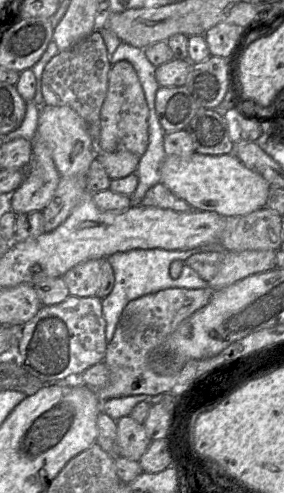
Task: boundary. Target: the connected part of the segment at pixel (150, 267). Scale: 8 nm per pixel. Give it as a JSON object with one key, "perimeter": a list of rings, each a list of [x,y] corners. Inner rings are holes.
{"perimeter":[[[208,243],[190,250],[133,249],[125,252],[116,252],[105,258],[110,262],[114,271],[114,287],[102,299],[102,313],[106,321],[105,337],[107,344],[112,340],[122,311],[130,301],[167,288],[205,289],[209,287],[208,283],[186,264],[186,260],[196,253],[220,252],[224,250],[219,243]],[[176,260],[182,262],[182,270],[177,278],[172,278],[169,269],[171,263]]]}

